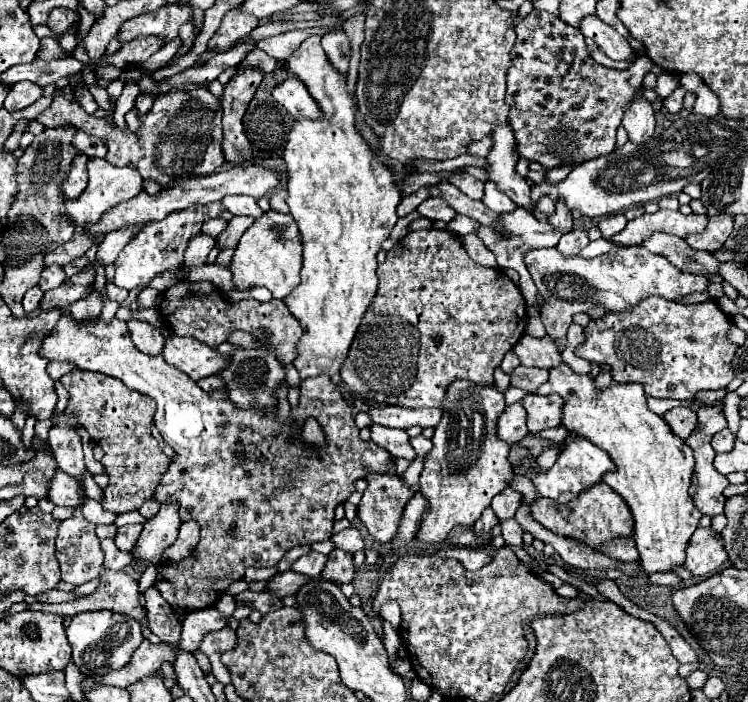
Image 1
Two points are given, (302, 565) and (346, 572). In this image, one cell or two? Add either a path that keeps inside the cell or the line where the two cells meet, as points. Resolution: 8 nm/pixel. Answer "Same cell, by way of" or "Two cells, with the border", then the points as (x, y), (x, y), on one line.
Two cells, with the border (321, 579), (322, 571), (324, 570), (326, 563), (328, 562), (328, 556)

